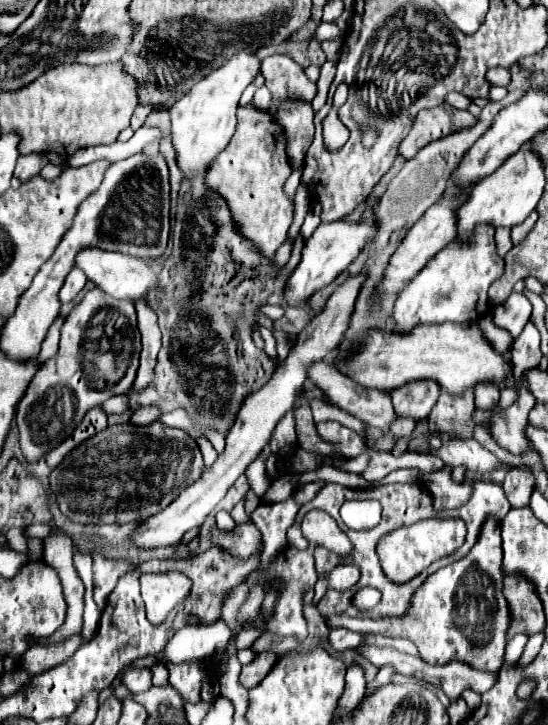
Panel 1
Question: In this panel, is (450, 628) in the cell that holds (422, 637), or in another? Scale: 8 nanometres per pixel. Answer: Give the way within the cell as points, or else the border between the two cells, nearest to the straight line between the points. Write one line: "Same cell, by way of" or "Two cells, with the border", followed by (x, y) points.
Same cell, by way of (437, 627)

